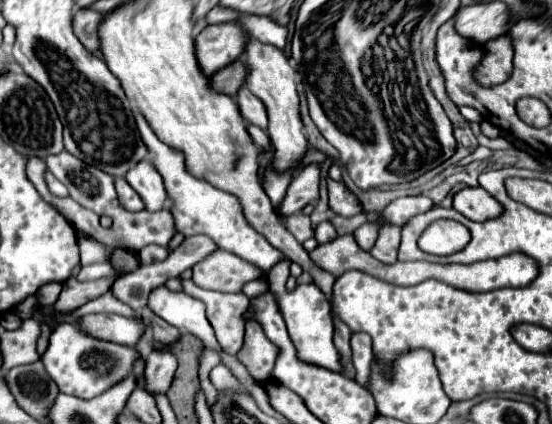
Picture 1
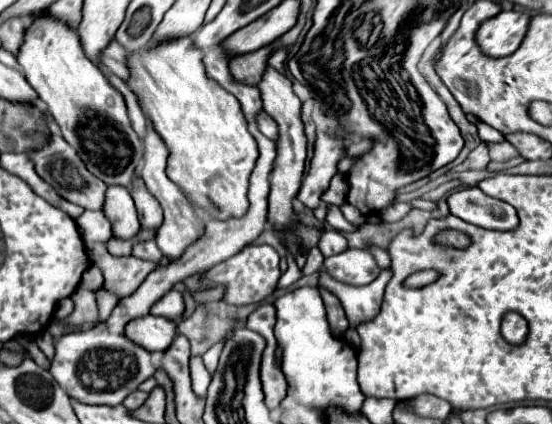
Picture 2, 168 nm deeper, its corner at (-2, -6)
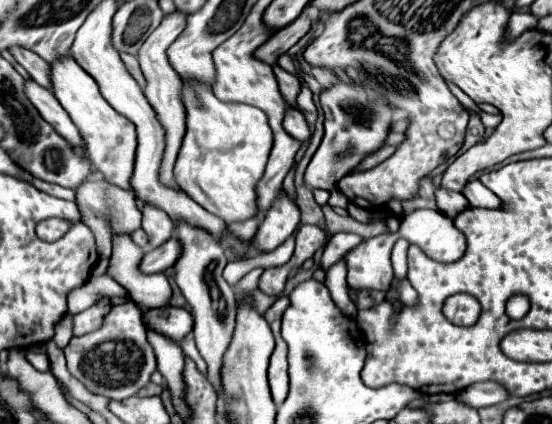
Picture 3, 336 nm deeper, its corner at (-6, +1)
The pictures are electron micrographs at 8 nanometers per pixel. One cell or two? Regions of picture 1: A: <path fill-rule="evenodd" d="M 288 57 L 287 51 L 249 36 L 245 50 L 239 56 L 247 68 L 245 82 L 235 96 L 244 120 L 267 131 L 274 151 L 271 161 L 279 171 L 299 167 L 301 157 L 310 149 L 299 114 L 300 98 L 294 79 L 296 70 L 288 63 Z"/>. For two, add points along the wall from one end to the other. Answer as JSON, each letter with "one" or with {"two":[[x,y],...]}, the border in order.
{"A":{"two":[[244,83],[265,107],[267,116],[266,129]]}}

